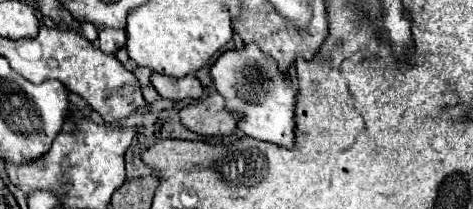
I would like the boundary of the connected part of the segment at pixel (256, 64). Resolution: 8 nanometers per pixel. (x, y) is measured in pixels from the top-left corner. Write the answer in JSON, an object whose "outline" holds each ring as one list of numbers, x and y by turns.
{"outline":[[255,43,241,49,225,51,209,69,209,77,221,97,225,97,225,107,233,113,241,113,237,127,253,139,269,141,279,147,295,147,295,103,297,87,293,85,289,73,277,69,277,61,265,57]]}

